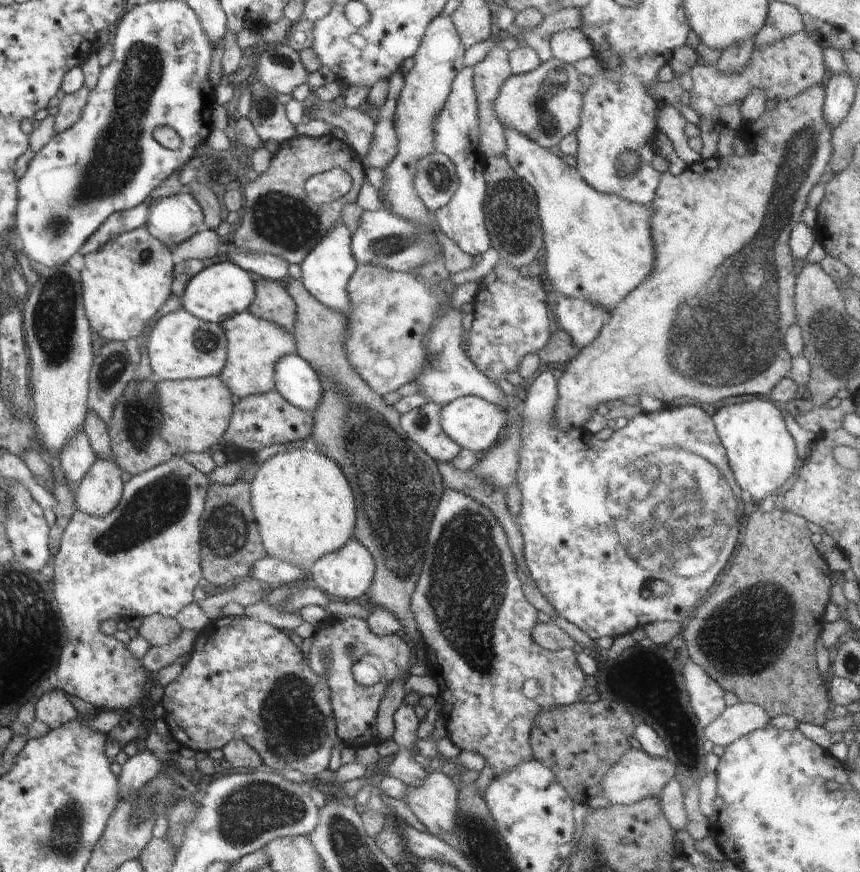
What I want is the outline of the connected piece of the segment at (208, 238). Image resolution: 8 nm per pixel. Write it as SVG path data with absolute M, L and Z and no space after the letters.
M204 228L188 240L181 242L177 246L175 254L183 261L188 259L201 261L214 259L218 257L218 252L220 252L224 240L218 236L215 230Z

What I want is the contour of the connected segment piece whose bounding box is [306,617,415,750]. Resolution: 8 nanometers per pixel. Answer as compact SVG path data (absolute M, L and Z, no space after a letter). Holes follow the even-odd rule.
M356 617L327 619L317 626L315 635L306 659L309 661L312 672L322 675L327 680L331 692L337 736L346 746L353 747L355 750L359 746L380 744L384 739L381 738L381 732L377 729L377 714L386 687L390 684L390 676L394 676L394 672L390 672L390 664L394 664L394 660L402 660L406 664L415 662L412 645L400 633L375 635L369 629L367 620ZM364 654L378 656L379 662L382 662L384 666L384 676L382 675L376 684L369 687L359 685L350 670L356 658L362 658Z

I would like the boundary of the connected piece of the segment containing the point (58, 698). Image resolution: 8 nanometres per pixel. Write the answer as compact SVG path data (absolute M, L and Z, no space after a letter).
M53 689L38 695L35 720L57 729L80 716L62 689Z

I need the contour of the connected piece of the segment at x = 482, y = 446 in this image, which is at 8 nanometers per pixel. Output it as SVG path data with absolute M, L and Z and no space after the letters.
M466 395L458 397L447 405L441 406L439 423L442 430L462 449L479 453L486 452L490 447L498 444L505 426L511 420L511 414L506 409L498 410L498 406L486 399Z

